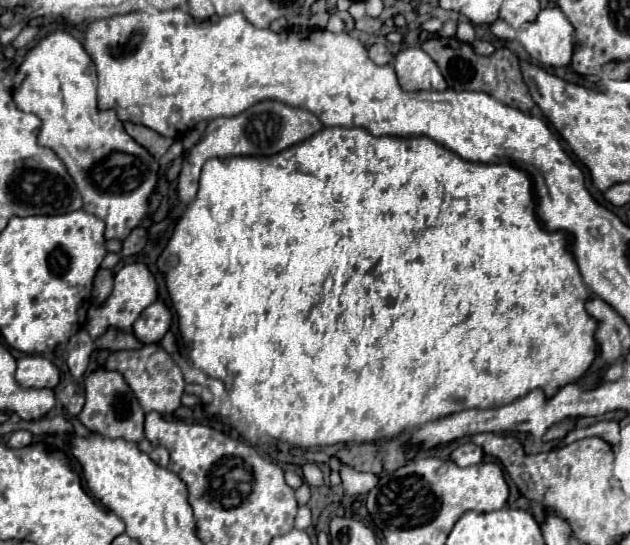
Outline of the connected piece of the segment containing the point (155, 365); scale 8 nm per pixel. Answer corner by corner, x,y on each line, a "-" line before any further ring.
145,344
141,350
119,350
105,360
105,368
119,370
125,376
145,412
155,410
163,416
171,416
181,406
181,396
185,390
183,372
159,344

